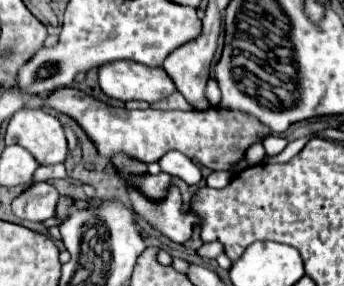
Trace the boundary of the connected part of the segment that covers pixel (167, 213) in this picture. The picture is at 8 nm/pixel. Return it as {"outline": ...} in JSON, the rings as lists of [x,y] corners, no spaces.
{"outline":[[[130,174],[126,178],[128,196],[132,202],[134,212],[144,218],[152,228],[168,236],[172,242],[184,244],[192,236],[192,226],[198,222],[196,214],[182,212],[182,198],[178,186],[170,184],[168,192],[162,200],[150,200],[140,190],[140,180],[144,174]]]}

